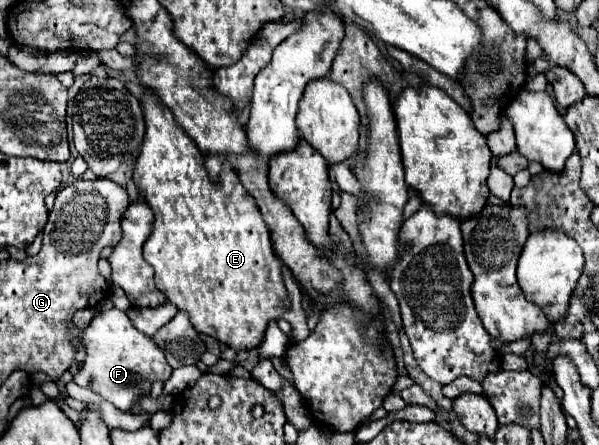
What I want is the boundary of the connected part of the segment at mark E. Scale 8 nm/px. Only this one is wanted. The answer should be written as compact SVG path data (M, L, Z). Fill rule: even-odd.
M145 88L143 96L141 96L141 108L143 108L143 116L145 116L145 136L143 136L143 144L139 150L139 156L135 160L135 170L133 170L133 182L137 184L143 200L147 200L149 208L153 210L155 222L153 222L153 232L147 238L145 246L143 246L143 258L147 260L147 264L153 266L155 270L155 284L157 288L167 296L169 302L173 302L179 310L187 310L191 324L195 326L197 332L207 334L217 338L219 342L235 348L235 350L243 350L243 348L255 348L261 344L261 338L265 334L267 328L267 320L279 320L283 316L283 310L289 306L289 296L287 290L283 286L281 280L281 268L279 268L279 258L273 254L273 244L271 244L271 236L269 236L269 228L263 222L263 216L255 204L255 200L245 192L245 188L239 182L237 172L231 168L231 164L223 164L219 180L213 182L209 180L207 168L203 164L203 154L199 152L199 148L195 148L195 142L187 136L187 132L183 132L183 128L179 128L175 124L175 118L171 116L171 112L167 108L163 108L163 104L159 104L159 98L151 92L151 88Z

